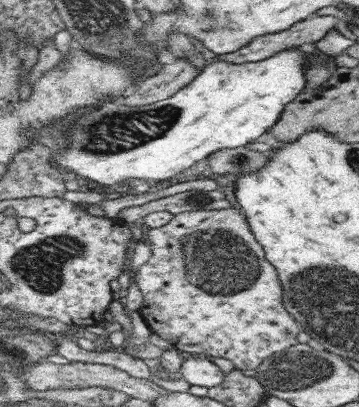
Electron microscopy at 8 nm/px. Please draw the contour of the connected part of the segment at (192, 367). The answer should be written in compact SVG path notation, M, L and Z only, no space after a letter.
M204 356L183 360L178 371L189 384L206 388L223 385L226 378L225 373Z

